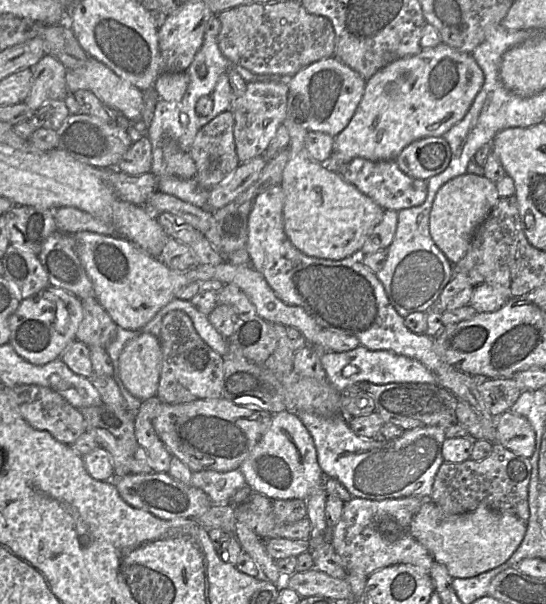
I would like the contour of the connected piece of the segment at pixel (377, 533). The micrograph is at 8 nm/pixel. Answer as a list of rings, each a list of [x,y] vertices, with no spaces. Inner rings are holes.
[[[417,496],[369,500],[352,497],[344,503],[340,520],[332,531],[331,544],[347,572],[369,576],[382,568],[404,564],[430,575],[433,558],[410,533],[410,524],[424,498]]]

